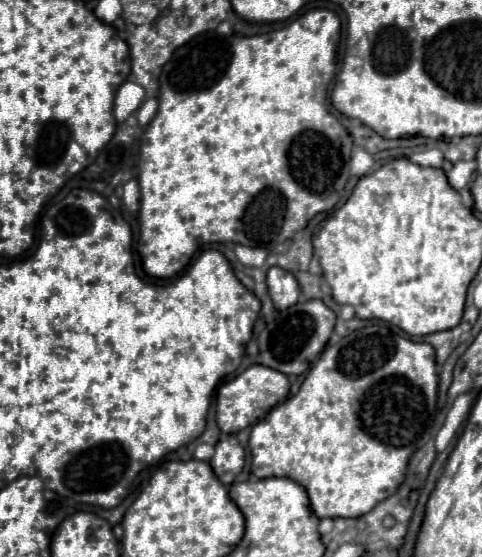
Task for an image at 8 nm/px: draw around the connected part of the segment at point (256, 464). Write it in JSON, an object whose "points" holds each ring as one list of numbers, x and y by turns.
{"points":[[370,324,328,346,310,368,298,394,278,404,250,434,252,474,256,478,286,476,306,488,318,518,358,518,398,492,406,480,416,438,436,414,436,354,430,344,412,342,388,332,386,324]]}

